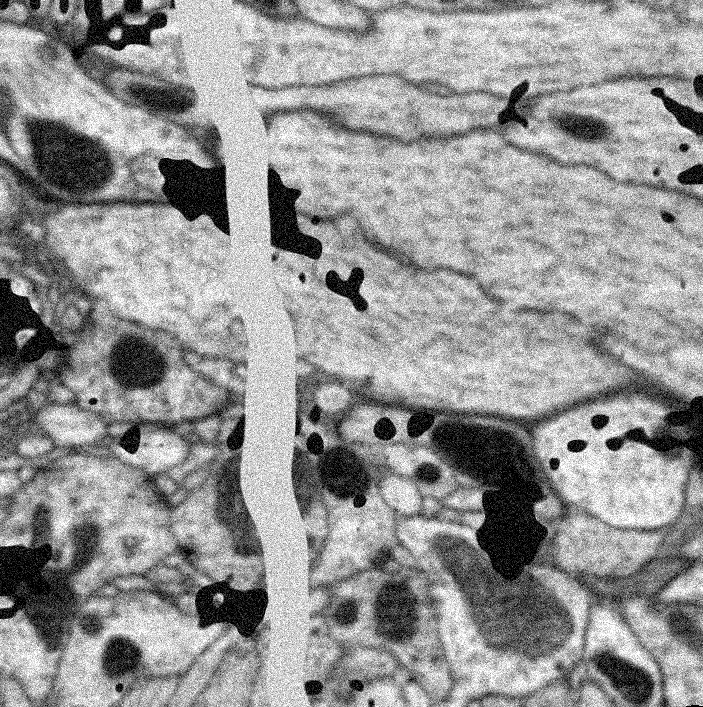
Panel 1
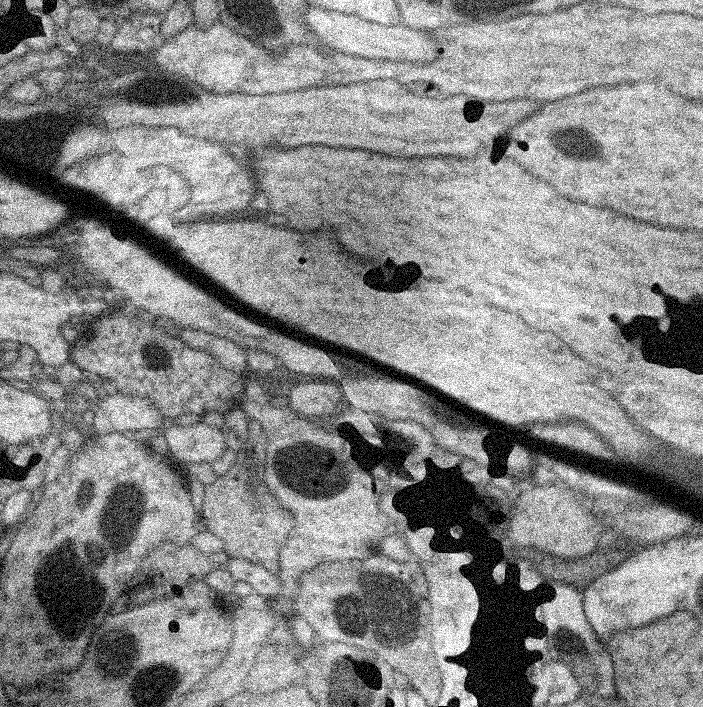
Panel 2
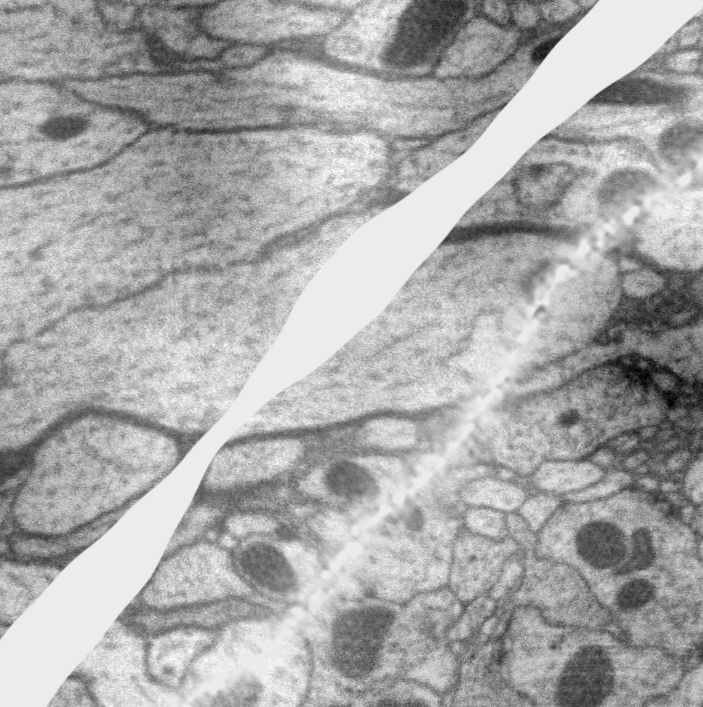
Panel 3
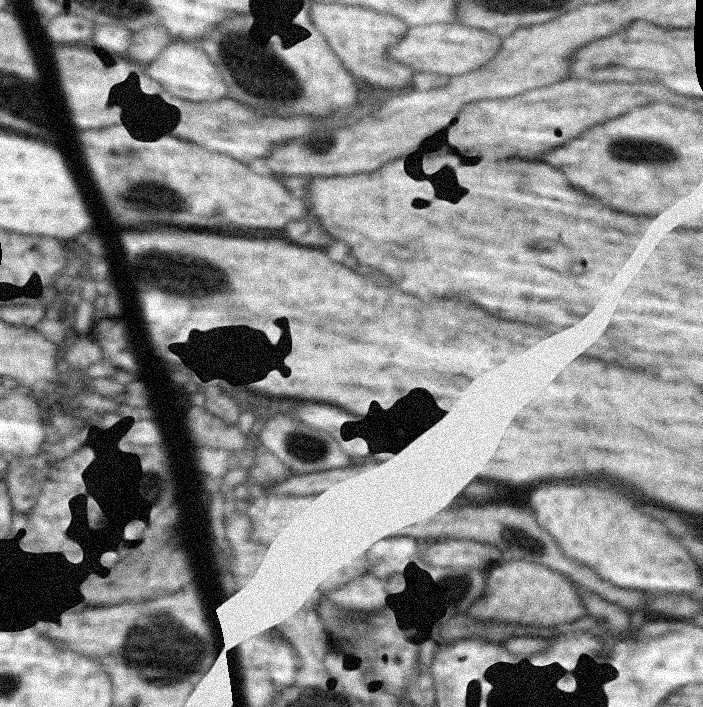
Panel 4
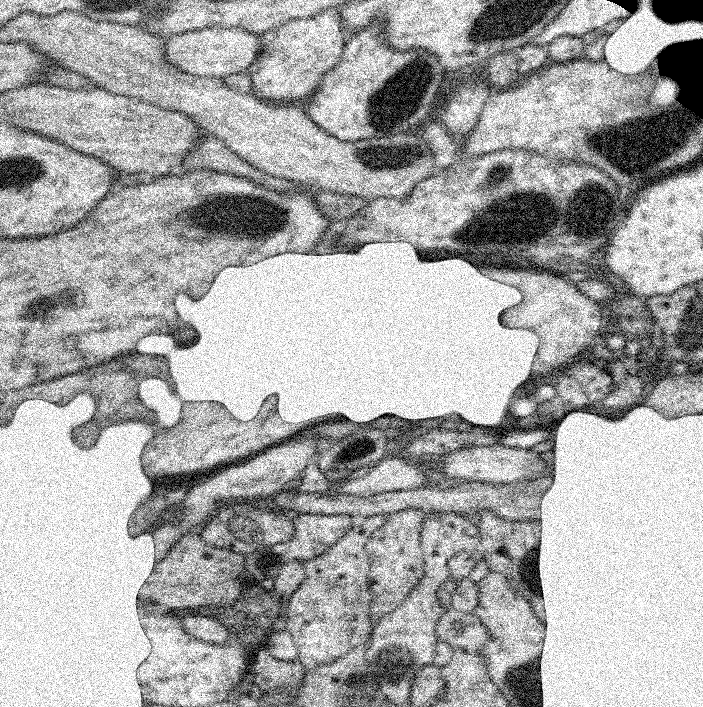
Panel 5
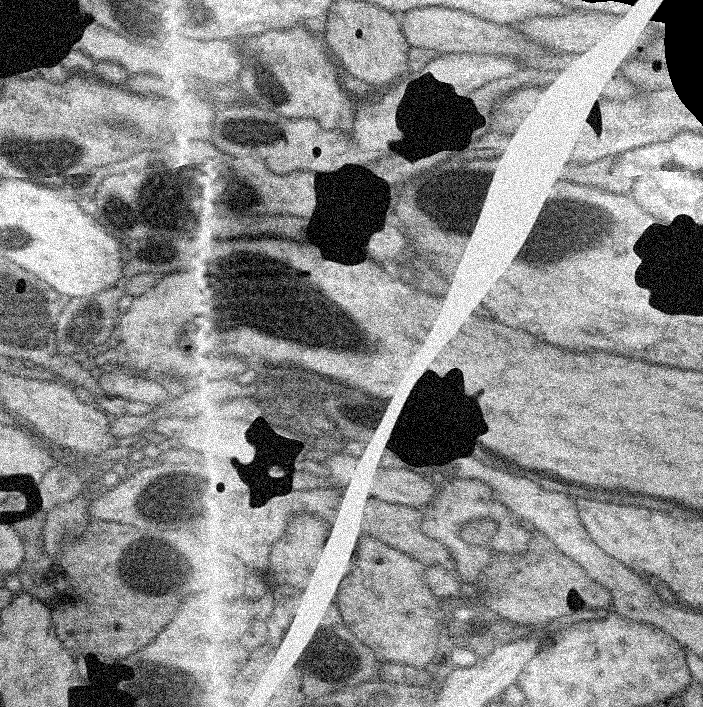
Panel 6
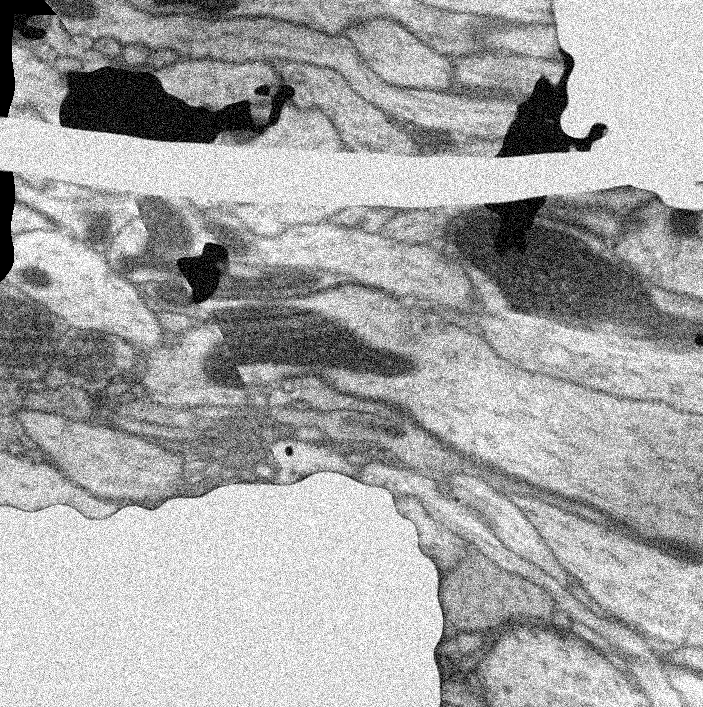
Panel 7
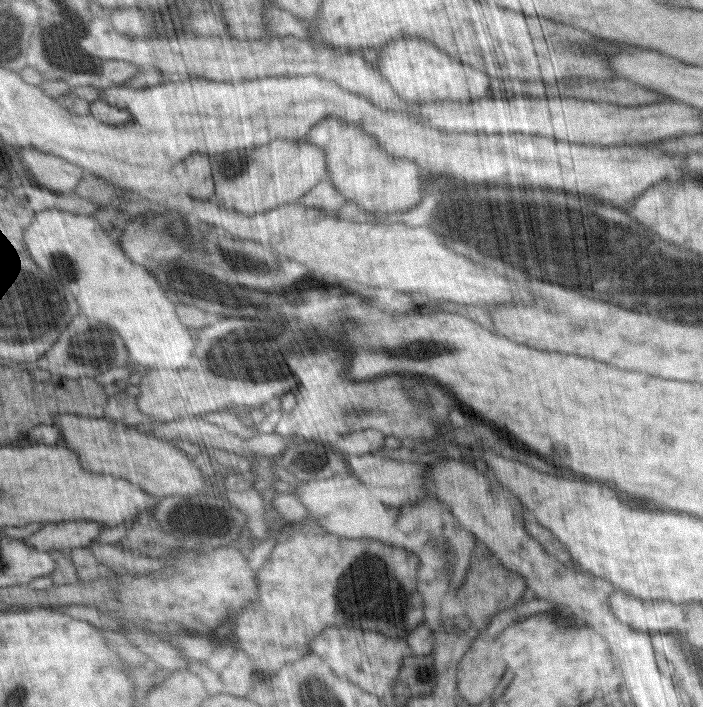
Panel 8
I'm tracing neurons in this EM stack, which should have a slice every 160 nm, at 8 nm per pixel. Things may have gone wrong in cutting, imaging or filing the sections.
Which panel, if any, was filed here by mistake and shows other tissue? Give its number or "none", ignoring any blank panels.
none

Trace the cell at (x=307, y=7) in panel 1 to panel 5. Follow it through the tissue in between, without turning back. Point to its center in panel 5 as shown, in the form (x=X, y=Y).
(x=215, y=52)

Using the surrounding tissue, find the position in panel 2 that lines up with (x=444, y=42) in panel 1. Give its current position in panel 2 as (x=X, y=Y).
(x=426, y=46)

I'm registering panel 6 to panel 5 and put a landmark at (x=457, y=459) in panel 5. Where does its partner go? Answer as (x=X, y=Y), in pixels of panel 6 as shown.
(x=236, y=430)

